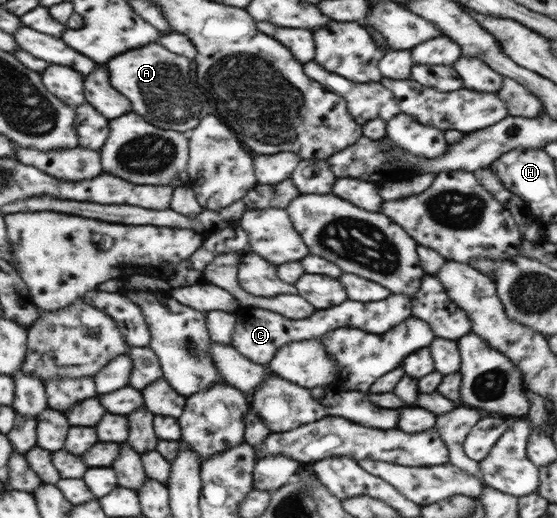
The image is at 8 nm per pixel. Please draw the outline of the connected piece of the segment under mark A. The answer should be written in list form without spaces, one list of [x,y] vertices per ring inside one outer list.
[[[159,43],[121,53],[107,63],[110,84],[132,103],[131,109],[159,129],[189,133],[211,113],[207,95],[197,95],[199,87],[191,77],[191,61],[175,55]]]

